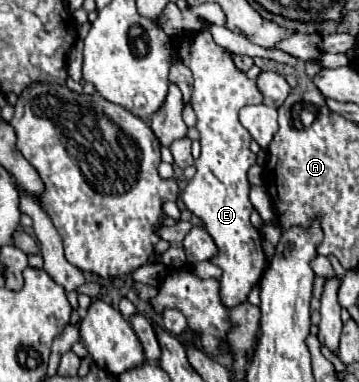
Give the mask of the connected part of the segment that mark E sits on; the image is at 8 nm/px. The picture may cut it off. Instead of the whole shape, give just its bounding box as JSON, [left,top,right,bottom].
[175,20,267,308]

